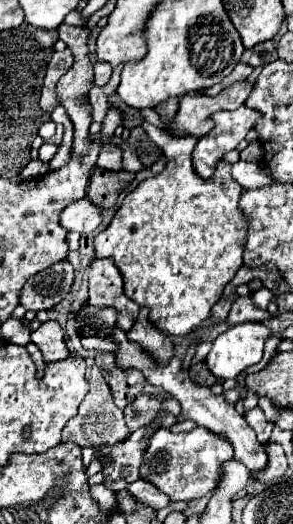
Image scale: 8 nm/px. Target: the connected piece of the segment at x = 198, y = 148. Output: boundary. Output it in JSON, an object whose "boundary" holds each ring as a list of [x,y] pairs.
{"boundary":[[[241,105],[235,111],[217,111],[213,115],[215,127],[205,137],[199,139],[193,151],[193,167],[203,177],[209,179],[213,175],[215,165],[223,159],[223,155],[231,149],[235,149],[247,135],[249,129],[253,129],[255,121],[259,119],[259,113],[255,109],[249,109],[247,105]]]}

